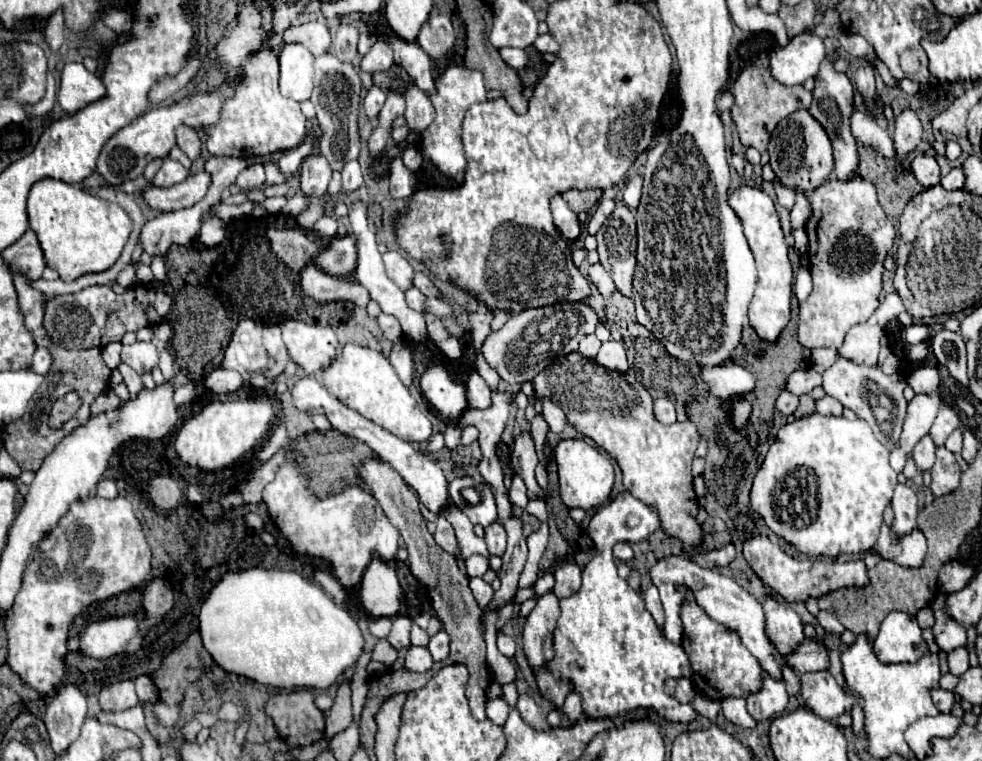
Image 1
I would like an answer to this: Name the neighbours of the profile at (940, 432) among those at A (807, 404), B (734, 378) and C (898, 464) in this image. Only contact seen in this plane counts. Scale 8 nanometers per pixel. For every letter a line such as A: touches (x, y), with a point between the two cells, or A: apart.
A: apart
B: apart
C: touches (934, 418)

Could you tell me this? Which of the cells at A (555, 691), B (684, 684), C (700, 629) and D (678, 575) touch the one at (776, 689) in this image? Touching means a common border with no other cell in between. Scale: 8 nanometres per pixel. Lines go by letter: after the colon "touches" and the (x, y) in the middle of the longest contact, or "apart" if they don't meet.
A: apart
B: apart
C: touches (760, 685)
D: touches (771, 673)

